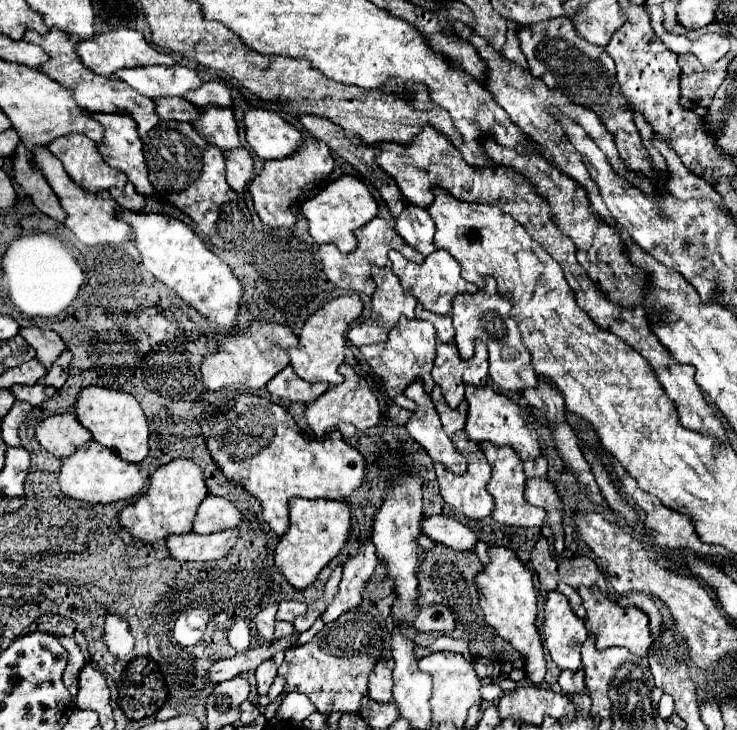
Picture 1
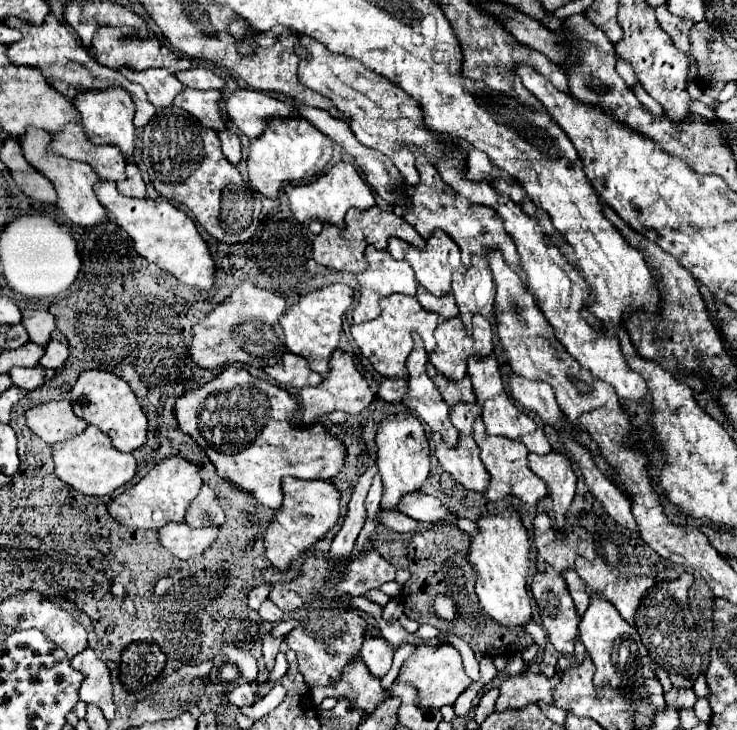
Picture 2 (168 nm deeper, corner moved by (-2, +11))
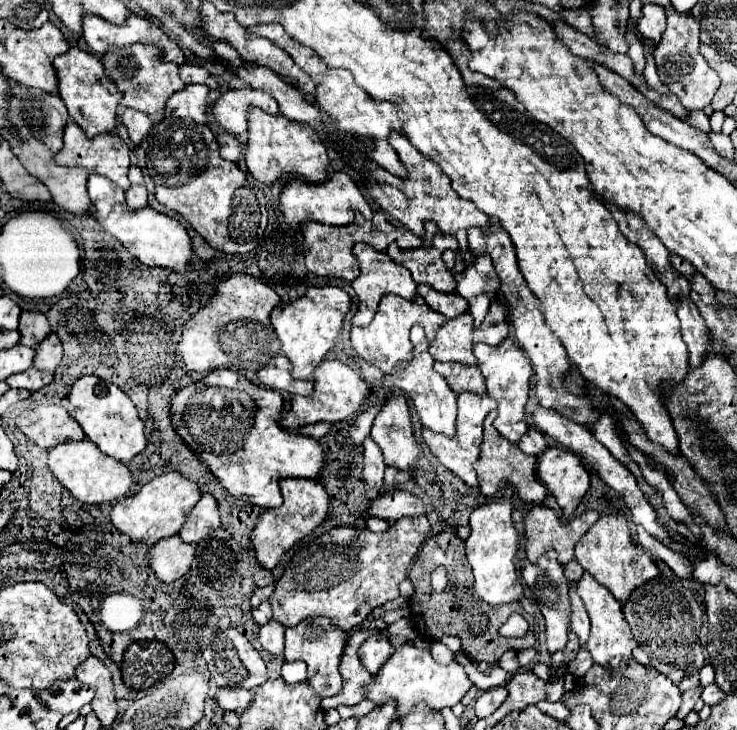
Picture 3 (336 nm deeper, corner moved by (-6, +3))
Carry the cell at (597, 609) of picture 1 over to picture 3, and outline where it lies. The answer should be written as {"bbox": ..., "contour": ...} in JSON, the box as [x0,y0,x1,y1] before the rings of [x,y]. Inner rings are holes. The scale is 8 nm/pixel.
{"bbox":[576,513,658,605],"contour":[[[616,513],[600,517],[594,523],[594,527],[576,545],[576,559],[584,567],[584,571],[590,573],[600,585],[604,585],[622,605],[632,595],[632,591],[658,577],[658,567],[654,565],[650,555],[632,543],[626,517]]]}

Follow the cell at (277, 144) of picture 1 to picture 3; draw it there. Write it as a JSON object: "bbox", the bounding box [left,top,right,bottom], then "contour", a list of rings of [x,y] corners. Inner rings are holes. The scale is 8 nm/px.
{"bbox":[212,89,278,141],"contour":[[[242,89],[224,93],[214,105],[212,113],[216,121],[240,141],[248,137],[248,109],[258,107],[268,115],[278,115],[278,103],[268,93],[256,89]]]}

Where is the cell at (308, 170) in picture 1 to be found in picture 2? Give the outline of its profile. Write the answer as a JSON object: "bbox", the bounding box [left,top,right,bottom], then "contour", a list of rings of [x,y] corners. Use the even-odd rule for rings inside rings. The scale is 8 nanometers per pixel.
{"bbox":[248,117,332,199],"contour":[[[272,117],[268,121],[266,129],[262,131],[262,137],[258,137],[250,143],[248,177],[260,193],[264,193],[270,199],[276,199],[278,191],[284,183],[295,182],[301,185],[305,178],[316,179],[322,171],[324,172],[332,155],[332,141],[324,133],[320,133],[314,125],[310,125],[306,119]]]}

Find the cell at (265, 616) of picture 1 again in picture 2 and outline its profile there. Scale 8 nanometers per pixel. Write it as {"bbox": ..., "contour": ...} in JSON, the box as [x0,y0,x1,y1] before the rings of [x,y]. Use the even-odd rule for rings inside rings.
{"bbox":[248,585,270,611],"contour":[[[258,585],[258,587],[254,587],[254,589],[248,593],[248,605],[250,605],[250,609],[258,611],[260,603],[262,603],[264,599],[268,599],[268,593],[270,593],[270,585]]]}

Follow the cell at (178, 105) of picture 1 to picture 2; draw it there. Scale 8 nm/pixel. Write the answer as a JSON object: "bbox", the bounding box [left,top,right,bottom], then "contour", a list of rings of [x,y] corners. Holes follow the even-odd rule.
{"bbox":[120,69,184,107],"contour":[[[120,69],[120,73],[126,75],[128,81],[142,85],[154,107],[170,107],[174,97],[184,89],[172,73],[166,73],[166,69],[146,69],[138,73],[134,73],[134,69]]]}

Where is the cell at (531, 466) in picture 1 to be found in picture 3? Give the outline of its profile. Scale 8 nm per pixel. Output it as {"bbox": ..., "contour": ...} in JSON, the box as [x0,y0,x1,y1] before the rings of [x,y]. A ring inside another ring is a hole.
{"bbox":[518,427,546,455],"contour":[[[530,427],[528,433],[526,433],[526,437],[522,437],[522,441],[518,443],[518,447],[520,447],[524,453],[538,455],[538,453],[542,453],[542,451],[546,449],[546,439],[544,439],[544,435],[542,435],[538,429]]]}

